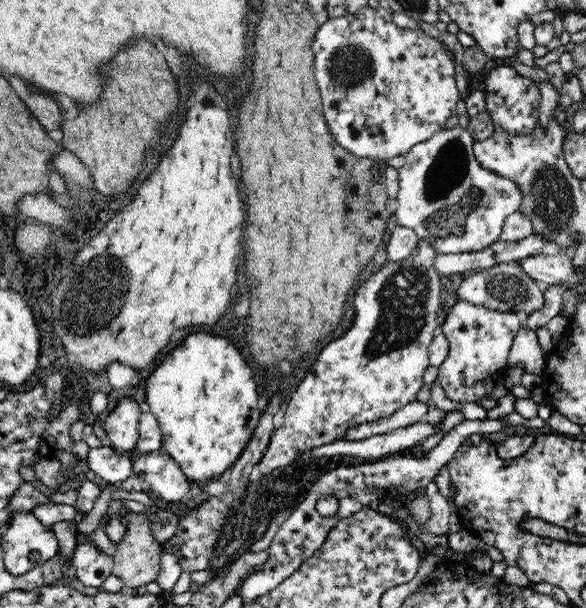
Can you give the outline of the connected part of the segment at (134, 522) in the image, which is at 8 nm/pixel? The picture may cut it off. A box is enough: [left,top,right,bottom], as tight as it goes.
[111,509,163,592]

